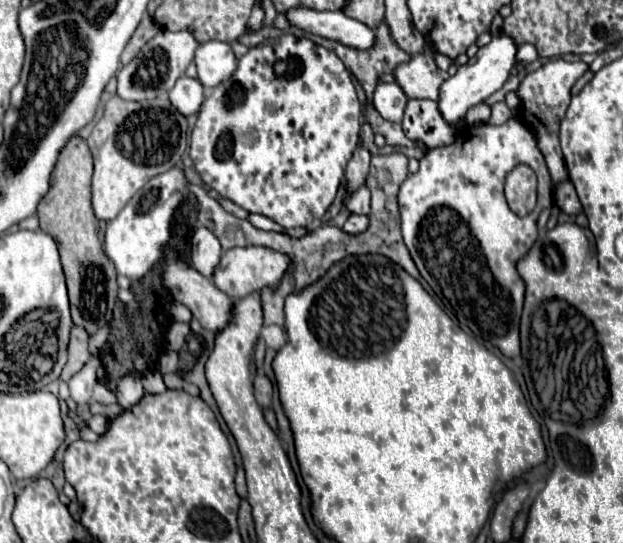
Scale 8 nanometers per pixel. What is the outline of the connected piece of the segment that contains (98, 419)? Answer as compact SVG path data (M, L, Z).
M91 416L87 424L89 424L89 428L91 428L93 432L103 434L103 432L107 430L107 426L109 426L109 418L107 418L107 416Z

